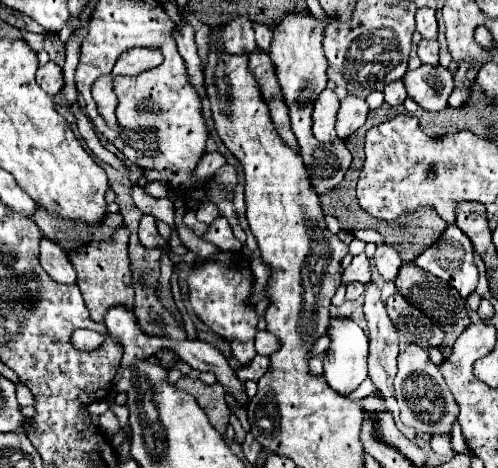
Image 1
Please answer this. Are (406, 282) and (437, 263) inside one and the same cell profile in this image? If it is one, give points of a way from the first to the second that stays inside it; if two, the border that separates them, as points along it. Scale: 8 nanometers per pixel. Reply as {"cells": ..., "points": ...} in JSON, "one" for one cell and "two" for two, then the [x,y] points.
{"cells":"two","points":[[414,262],[419,268],[423,268],[423,270],[430,272],[433,276],[448,282],[465,299]]}

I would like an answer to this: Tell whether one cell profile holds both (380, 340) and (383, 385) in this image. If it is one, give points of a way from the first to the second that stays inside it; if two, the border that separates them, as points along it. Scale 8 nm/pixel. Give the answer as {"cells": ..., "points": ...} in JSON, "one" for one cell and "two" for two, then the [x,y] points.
{"cells":"one","points":[[379,370]]}

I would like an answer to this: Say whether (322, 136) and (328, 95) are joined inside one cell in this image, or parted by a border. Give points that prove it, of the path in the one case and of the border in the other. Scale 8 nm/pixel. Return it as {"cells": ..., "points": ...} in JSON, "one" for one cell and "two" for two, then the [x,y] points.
{"cells":"one","points":[[326,116]]}

